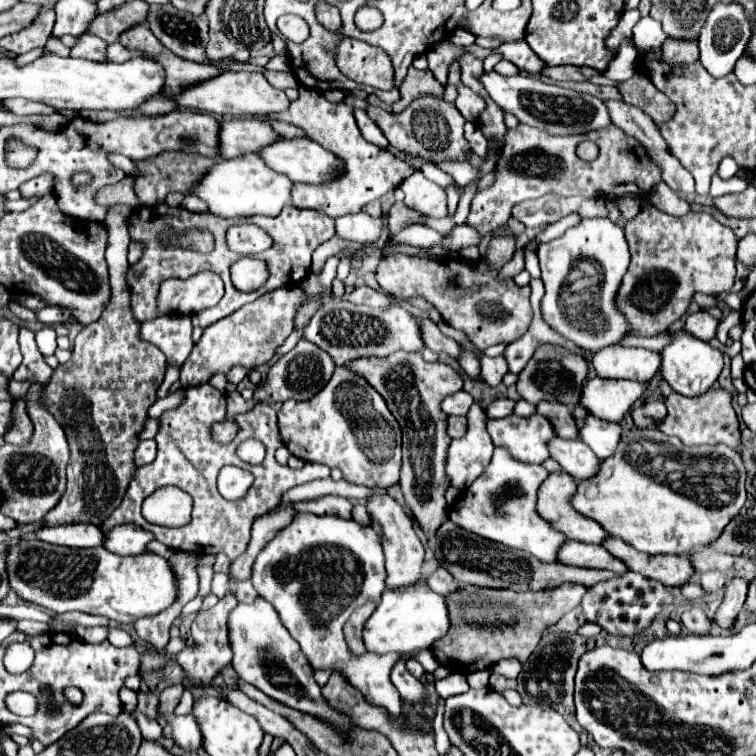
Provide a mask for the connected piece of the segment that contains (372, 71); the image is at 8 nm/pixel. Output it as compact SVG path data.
M342 39L336 55L338 69L352 81L389 90L394 87L394 70L387 54L379 47L358 39Z

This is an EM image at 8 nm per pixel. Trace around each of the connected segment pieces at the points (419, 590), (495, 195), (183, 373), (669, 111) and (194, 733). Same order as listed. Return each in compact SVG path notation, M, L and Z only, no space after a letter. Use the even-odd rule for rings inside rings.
M424 579L410 587L398 587L398 589L386 589L382 593L382 601L372 613L372 617L366 621L364 627L364 643L366 649L378 655L386 655L392 651L398 653L410 653L420 649L430 649L432 643L440 637L444 637L450 629L450 617L444 595L434 593Z
M518 125L506 133L502 155L496 165L496 181L490 189L480 191L472 203L466 225L474 227L480 235L494 233L510 219L510 209L526 199L536 199L546 193L556 195L582 195L582 197L618 197L632 187L632 193L646 195L660 181L660 169L646 155L642 145L628 137L618 127L606 127L606 131L592 131L586 135L554 137L530 125ZM590 139L598 145L598 157L594 161L582 161L576 155L580 141Z
M286 285L276 291L264 293L254 303L240 307L234 315L224 317L212 325L208 325L186 363L180 369L180 383L182 385L202 385L208 383L212 373L226 373L234 365L244 365L246 369L258 369L266 365L274 355L276 349L286 341L286 337L294 329L294 317L302 303L306 303L306 293L300 285Z
M636 73L628 81L622 81L618 89L622 89L622 97L626 103L640 107L646 115L652 117L656 125L662 125L666 123L666 119L674 117L674 103L670 103L670 99L660 93L644 73Z
M166 713L164 715L166 723L172 725L172 735L178 747L182 747L184 751L192 751L192 749L200 749L200 741L202 735L198 731L198 723L194 719L194 715L174 715L174 713Z

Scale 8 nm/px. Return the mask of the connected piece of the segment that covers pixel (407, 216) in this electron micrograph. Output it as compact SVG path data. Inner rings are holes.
M396 201L396 203L392 205L392 209L390 209L388 215L390 215L390 217L388 217L388 223L390 223L390 235L398 233L400 229L404 229L404 227L408 227L408 225L418 223L420 217L422 217L422 213L416 213L416 211L404 207L402 201Z

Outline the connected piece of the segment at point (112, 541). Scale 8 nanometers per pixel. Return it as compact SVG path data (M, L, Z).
M118 525L110 533L106 533L104 547L108 547L116 555L142 555L148 553L148 543L154 539L150 531L138 525Z

